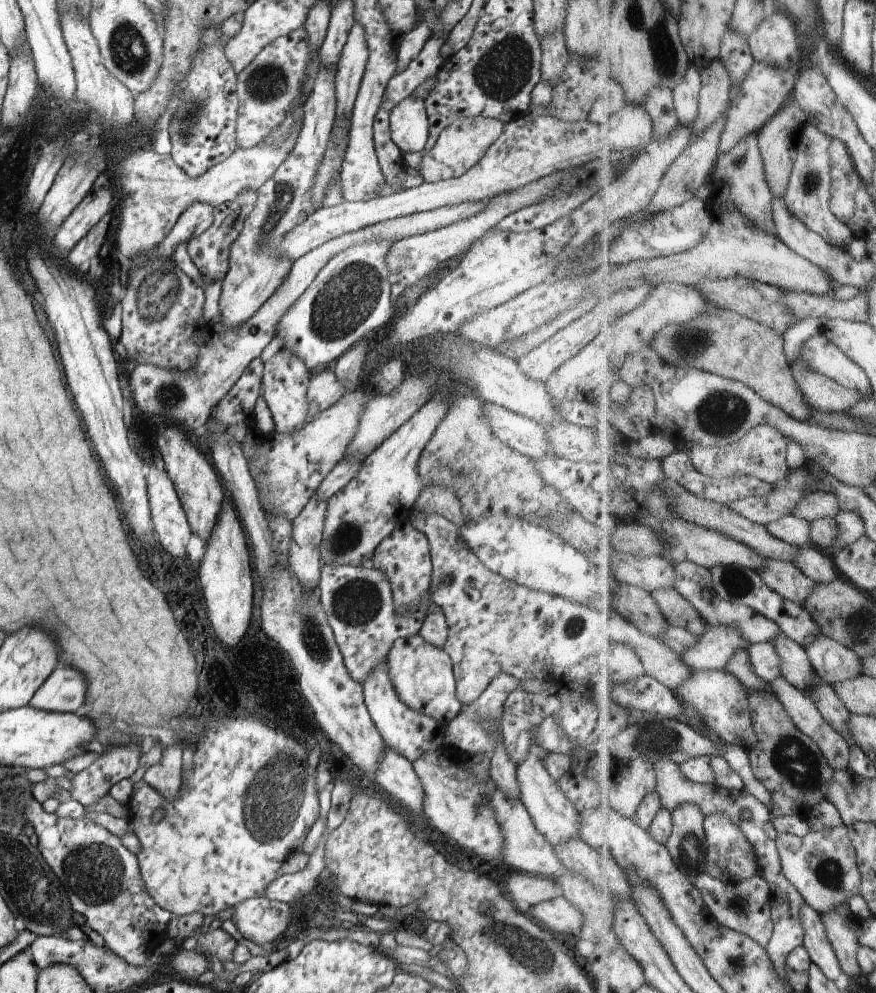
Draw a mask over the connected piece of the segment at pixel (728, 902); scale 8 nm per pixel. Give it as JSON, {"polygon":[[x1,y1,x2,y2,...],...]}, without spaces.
{"polygon":[[706,872,694,877,693,881,703,891,707,906,721,924,749,935,766,948,770,945,776,929,773,916,774,893,770,882,763,875,759,873,749,880,726,883]]}

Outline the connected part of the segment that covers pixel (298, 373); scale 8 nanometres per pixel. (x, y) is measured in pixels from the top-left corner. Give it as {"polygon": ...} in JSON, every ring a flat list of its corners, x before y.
{"polygon":[[284,348,265,363,261,381,262,396,270,408,276,432,292,434,292,432,302,430,308,423,310,402,306,396,312,373,305,368,302,360,299,360,293,353,288,353]]}

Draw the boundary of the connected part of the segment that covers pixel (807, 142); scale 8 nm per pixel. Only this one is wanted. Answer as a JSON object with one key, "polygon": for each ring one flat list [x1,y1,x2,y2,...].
{"polygon":[[810,123,798,146,800,157,785,198,795,216,804,220,815,232,822,234,833,246,847,249,854,242,854,232,848,224,845,224,845,220,840,220,832,210,832,184,834,184,832,148,833,138,816,124]]}

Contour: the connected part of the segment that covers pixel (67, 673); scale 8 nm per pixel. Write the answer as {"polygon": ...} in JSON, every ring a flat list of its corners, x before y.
{"polygon":[[64,666,56,668,38,688,29,706,56,713,74,713,84,702,84,678,80,672]]}

